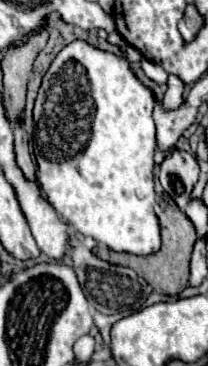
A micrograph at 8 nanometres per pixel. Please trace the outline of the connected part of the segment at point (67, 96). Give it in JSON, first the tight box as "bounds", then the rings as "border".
{"bounds":[34,39,160,255],"border":[[[76,39],[72,43],[68,43],[52,61],[52,65],[48,67],[36,103],[34,103],[34,155],[38,161],[38,183],[42,187],[42,191],[48,197],[48,203],[82,235],[94,237],[96,241],[108,245],[112,251],[124,251],[124,253],[132,253],[132,255],[150,255],[156,253],[160,249],[160,227],[158,227],[158,219],[154,215],[154,201],[156,201],[156,193],[154,193],[154,153],[156,153],[156,127],[154,127],[154,119],[152,119],[152,109],[154,109],[154,95],[152,89],[142,83],[136,73],[130,69],[128,61],[120,55],[114,55],[110,51],[102,51],[94,45],[90,45],[88,41]]]}

